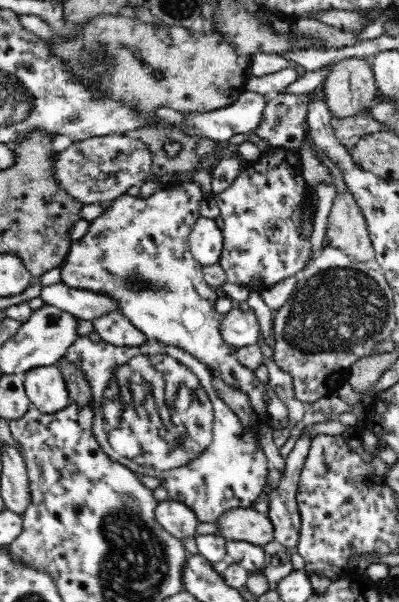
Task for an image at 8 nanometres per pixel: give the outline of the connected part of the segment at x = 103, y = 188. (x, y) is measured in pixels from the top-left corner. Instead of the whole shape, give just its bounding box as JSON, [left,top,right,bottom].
[53,134,152,206]

